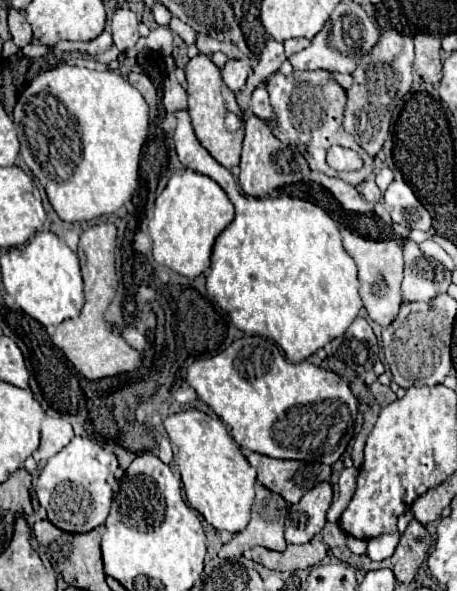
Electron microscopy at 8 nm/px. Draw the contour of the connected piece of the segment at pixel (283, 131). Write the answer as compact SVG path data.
M294 69L290 75L284 75L284 73L278 71L272 77L268 77L266 89L270 93L270 105L272 105L272 111L276 115L274 123L270 123L272 133L292 149L298 149L298 145L304 145L306 147L304 157L306 157L312 171L322 171L328 177L342 179L344 175L330 169L328 163L326 163L328 147L340 145L340 147L350 147L350 149L358 151L360 157L364 159L364 167L360 171L350 173L350 185L360 185L374 173L374 169L376 169L374 157L368 155L354 141L354 137L348 135L342 127L344 107L346 107L346 91L332 79L330 71L326 71L326 69L318 69L318 71L298 71L298 69Z

